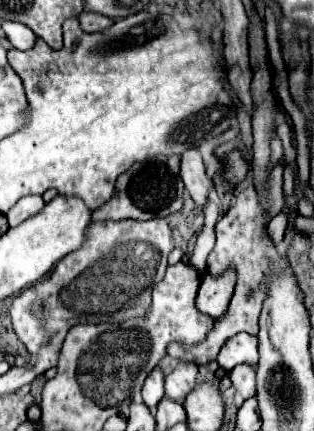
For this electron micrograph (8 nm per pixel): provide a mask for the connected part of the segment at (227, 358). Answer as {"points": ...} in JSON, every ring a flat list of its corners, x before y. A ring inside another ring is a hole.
{"points":[[238,334,230,338,218,354,218,364,226,372,238,364,258,366,258,338,252,334]]}

